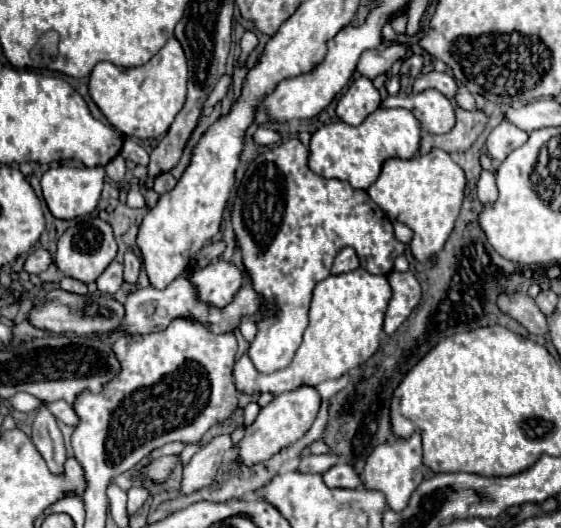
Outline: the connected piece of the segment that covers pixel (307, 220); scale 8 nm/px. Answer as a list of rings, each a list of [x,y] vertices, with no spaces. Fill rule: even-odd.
[[[287,140],[267,152],[261,152],[247,168],[241,186],[237,188],[237,198],[233,202],[231,214],[233,230],[243,252],[243,264],[251,276],[253,288],[269,302],[275,304],[275,316],[267,316],[257,324],[257,336],[251,342],[249,358],[253,366],[271,374],[275,370],[287,368],[301,346],[303,332],[307,328],[307,312],[313,298],[313,288],[325,280],[331,272],[333,258],[345,246],[357,250],[361,266],[369,274],[387,276],[393,270],[393,260],[405,252],[405,244],[395,240],[393,226],[385,212],[369,198],[365,190],[353,190],[347,182],[327,180],[309,168],[309,148],[301,140]]]

